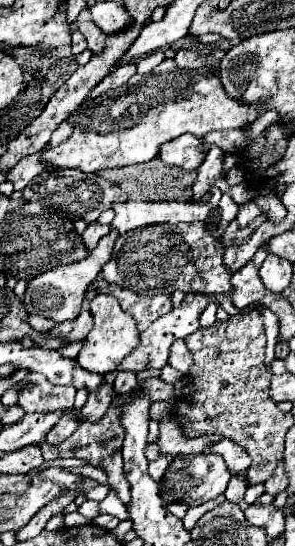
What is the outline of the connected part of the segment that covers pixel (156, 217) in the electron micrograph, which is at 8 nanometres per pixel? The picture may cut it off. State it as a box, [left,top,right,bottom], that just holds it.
[112,201,216,233]

